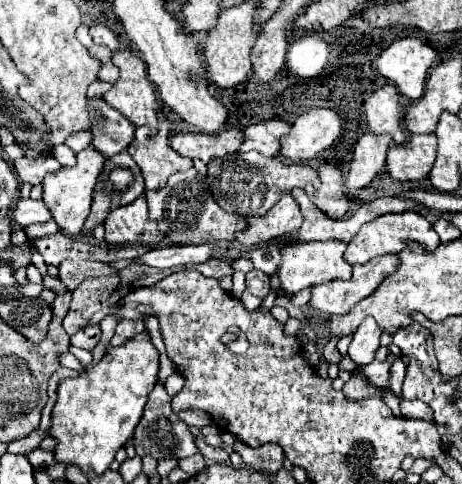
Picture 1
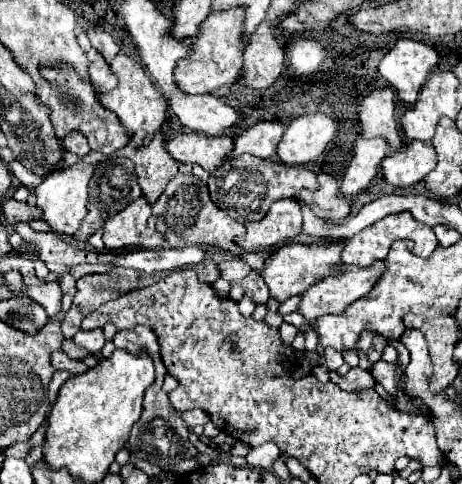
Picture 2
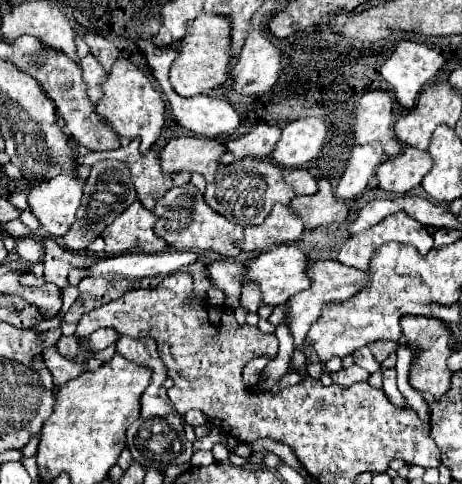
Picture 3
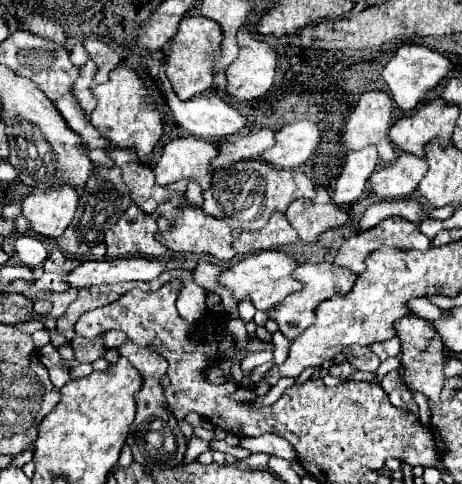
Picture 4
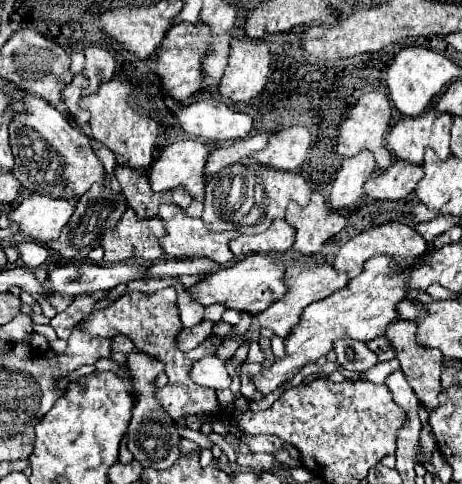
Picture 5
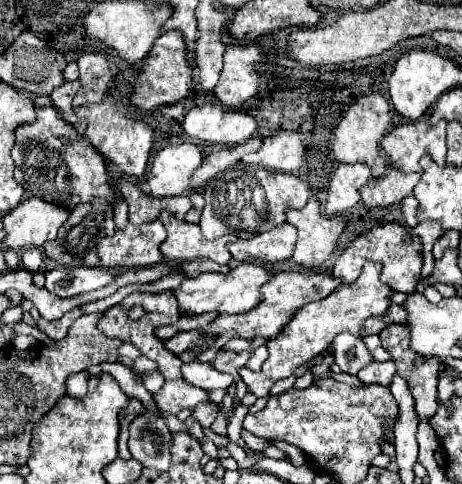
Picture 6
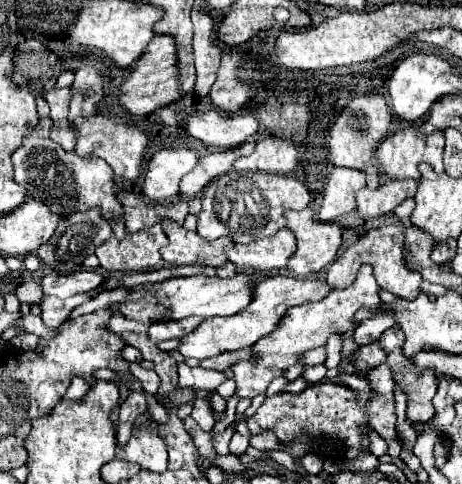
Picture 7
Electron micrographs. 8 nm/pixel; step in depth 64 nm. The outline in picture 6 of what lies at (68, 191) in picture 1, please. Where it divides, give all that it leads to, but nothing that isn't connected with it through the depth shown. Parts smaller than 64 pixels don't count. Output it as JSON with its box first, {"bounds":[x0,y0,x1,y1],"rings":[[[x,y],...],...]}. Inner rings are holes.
{"bounds":[2,198,68,250],"rings":[[[40,198],[20,202],[12,212],[2,218],[6,236],[2,238],[4,250],[40,248],[46,240],[54,240],[58,228],[68,218],[68,210],[54,208]]]}

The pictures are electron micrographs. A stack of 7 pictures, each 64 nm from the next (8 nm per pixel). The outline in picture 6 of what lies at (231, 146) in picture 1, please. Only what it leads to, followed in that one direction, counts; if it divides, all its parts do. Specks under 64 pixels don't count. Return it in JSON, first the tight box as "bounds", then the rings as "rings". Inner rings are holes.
{"bounds":[146,144,204,208],"rings":[[[180,144],[162,148],[150,166],[146,178],[148,190],[154,198],[188,196],[192,208],[204,208],[204,196],[200,192],[188,192],[188,176],[202,164],[202,152],[196,144]]]}

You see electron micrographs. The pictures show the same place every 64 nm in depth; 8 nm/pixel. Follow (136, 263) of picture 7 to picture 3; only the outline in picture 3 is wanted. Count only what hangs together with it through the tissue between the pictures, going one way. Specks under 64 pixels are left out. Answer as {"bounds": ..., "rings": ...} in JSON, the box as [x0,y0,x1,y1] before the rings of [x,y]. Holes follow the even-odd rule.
{"bounds":[104,200,168,256],"rings":[[[136,200],[108,228],[104,228],[104,252],[108,256],[116,256],[124,252],[156,254],[168,250],[168,244],[164,244],[164,240],[154,234],[154,224],[156,214],[144,210],[144,206]]]}

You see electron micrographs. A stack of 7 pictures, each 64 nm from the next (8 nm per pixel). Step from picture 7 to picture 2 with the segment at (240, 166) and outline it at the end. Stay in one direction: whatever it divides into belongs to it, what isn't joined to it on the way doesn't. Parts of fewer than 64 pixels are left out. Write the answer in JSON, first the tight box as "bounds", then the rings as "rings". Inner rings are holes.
{"bounds":[278,114,336,164],"rings":[[[308,114],[292,120],[278,144],[282,164],[306,164],[316,160],[336,134],[336,122],[324,114]]]}

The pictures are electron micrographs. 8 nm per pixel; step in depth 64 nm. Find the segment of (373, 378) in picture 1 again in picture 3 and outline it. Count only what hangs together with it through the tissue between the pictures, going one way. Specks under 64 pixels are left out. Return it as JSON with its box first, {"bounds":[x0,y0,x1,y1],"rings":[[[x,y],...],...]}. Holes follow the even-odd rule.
{"bounds":[384,368,408,408],"rings":[[[390,368],[390,370],[386,370],[384,372],[384,378],[386,378],[386,396],[388,396],[388,400],[394,404],[394,406],[398,406],[398,408],[408,408],[408,402],[406,402],[406,398],[402,396],[402,392],[396,388],[396,370],[394,368]]]}

